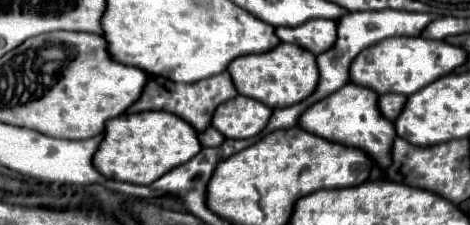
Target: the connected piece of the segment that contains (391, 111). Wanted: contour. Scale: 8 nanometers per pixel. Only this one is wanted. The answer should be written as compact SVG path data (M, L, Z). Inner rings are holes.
M386 93L386 95L380 95L378 99L378 109L380 113L388 119L388 121L394 121L398 117L398 113L402 111L406 103L406 97L404 95L398 95L398 93Z

